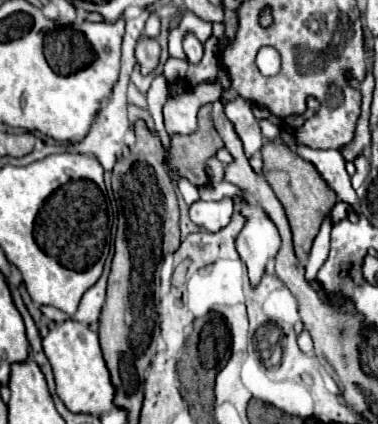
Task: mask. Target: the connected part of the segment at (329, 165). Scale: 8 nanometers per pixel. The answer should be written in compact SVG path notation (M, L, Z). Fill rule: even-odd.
M281 130L281 140L287 142L297 154L301 154L319 170L319 174L335 190L339 200L347 202L349 208L357 208L359 198L351 188L351 178L347 176L347 170L345 170L345 158L339 150L313 150L301 144L293 144L291 136L285 130Z

